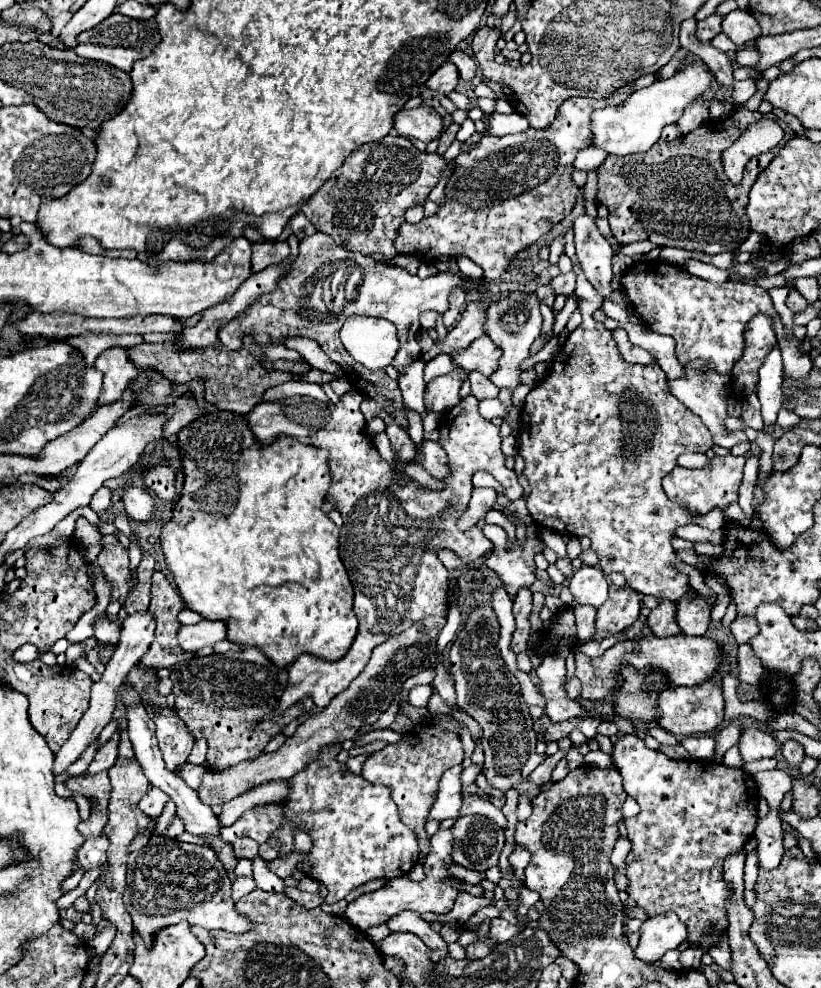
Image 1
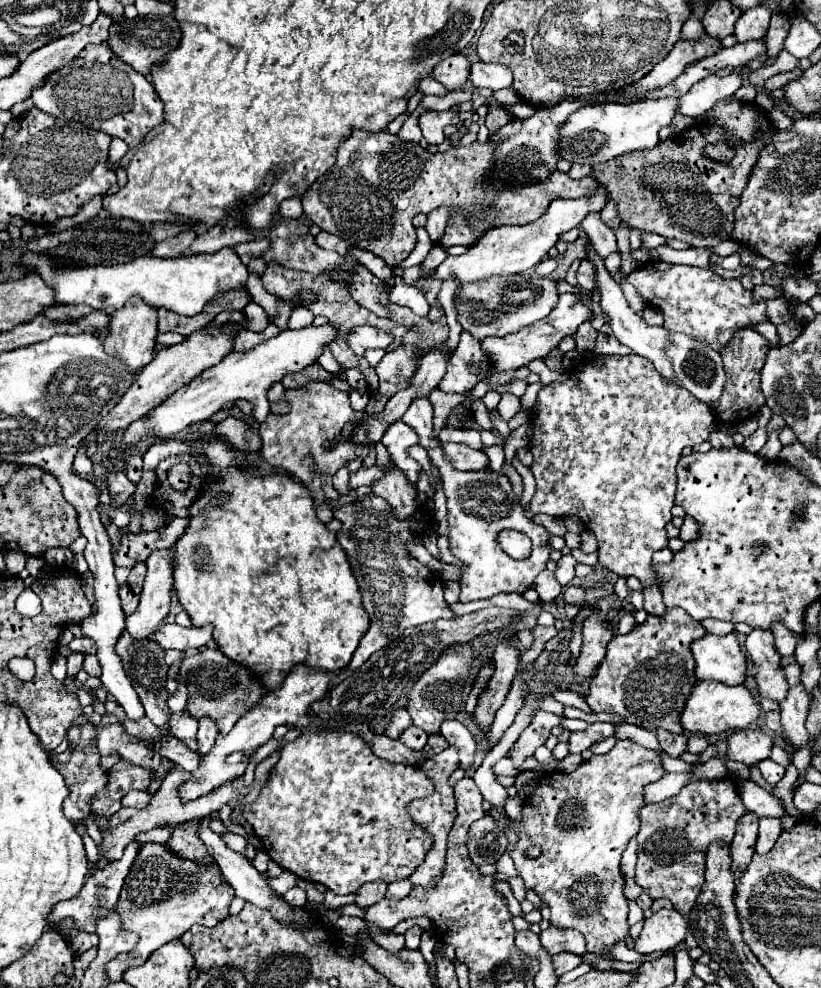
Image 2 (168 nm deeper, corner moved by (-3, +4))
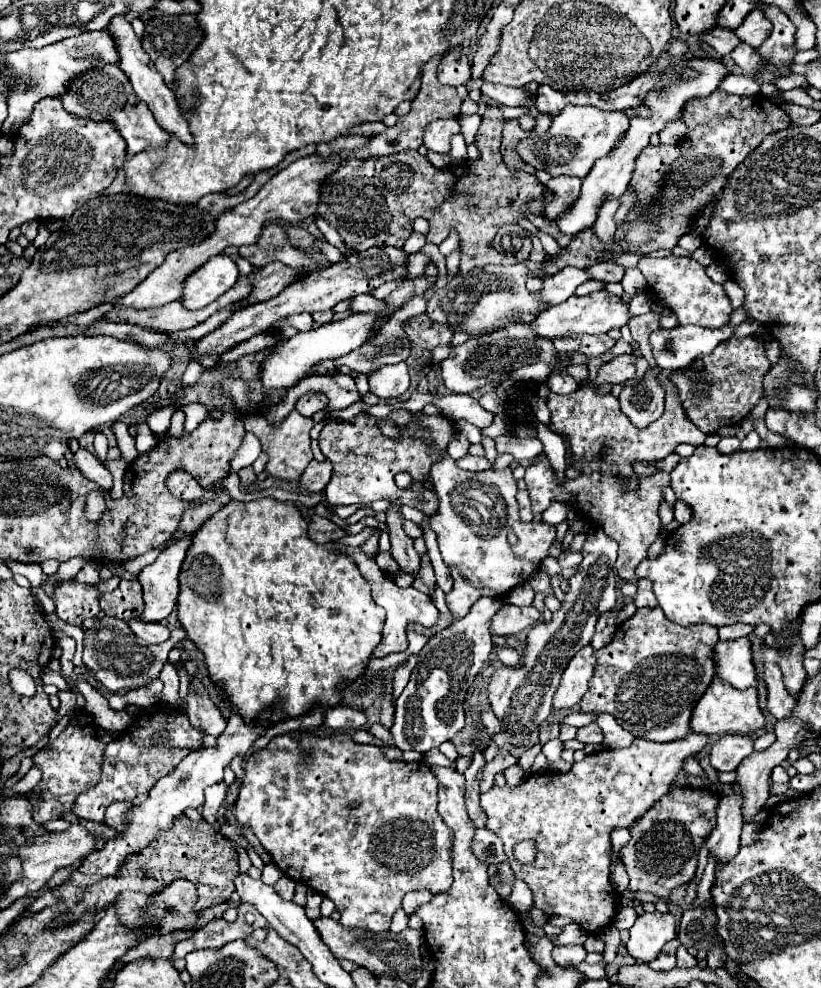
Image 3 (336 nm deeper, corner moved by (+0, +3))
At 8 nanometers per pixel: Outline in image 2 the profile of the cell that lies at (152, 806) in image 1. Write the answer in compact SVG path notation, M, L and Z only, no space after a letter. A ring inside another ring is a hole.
M132 790L122 798L122 806L132 806L132 808L146 808L152 800L152 794L146 790Z

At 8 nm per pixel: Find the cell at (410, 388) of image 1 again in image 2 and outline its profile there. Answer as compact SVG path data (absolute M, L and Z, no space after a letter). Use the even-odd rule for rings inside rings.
M418 396L408 412L404 412L402 420L416 430L420 436L420 444L428 450L428 456L432 462L440 468L444 492L448 498L448 522L450 522L450 552L466 564L462 570L460 580L460 602L480 600L480 598L492 598L502 592L526 592L534 586L536 576L546 568L548 556L552 552L552 546L548 542L550 534L544 526L538 526L536 522L528 520L522 512L522 506L514 500L512 486L506 476L500 476L496 472L458 472L450 466L448 458L442 452L442 446L432 440L432 404L428 398ZM502 528L518 530L526 534L532 540L532 554L526 560L514 560L506 552L500 550L496 544L496 534Z

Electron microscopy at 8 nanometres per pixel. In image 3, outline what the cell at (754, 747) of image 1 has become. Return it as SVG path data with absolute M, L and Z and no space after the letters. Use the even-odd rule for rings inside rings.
M723 735L711 747L711 765L717 771L735 771L753 753L753 739L747 735Z

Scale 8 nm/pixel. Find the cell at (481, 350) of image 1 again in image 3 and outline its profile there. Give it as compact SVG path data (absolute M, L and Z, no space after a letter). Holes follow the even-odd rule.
M595 291L595 293L585 295L585 297L573 295L565 303L549 307L531 323L531 327L535 329L535 333L539 337L555 339L555 337L563 337L567 333L577 333L577 335L581 335L581 333L607 333L609 329L621 329L623 325L629 323L629 319L631 319L629 303L625 303L623 299L619 299L617 295L611 295L607 291Z

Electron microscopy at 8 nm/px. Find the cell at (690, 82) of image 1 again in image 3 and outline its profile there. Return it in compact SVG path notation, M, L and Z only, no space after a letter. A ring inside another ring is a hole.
M569 105L559 115L553 117L551 127L541 137L529 137L517 143L515 151L523 163L531 165L533 169L543 169L551 177L571 175L583 179L593 163L605 157L625 135L629 129L629 119L621 111L603 111L595 107L579 107Z

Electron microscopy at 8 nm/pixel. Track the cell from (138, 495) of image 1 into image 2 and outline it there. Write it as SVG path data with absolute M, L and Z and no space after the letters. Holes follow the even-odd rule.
M110 472L108 474L108 488L110 488L110 496L112 496L112 506L120 506L136 490L134 482L130 482L124 472Z

